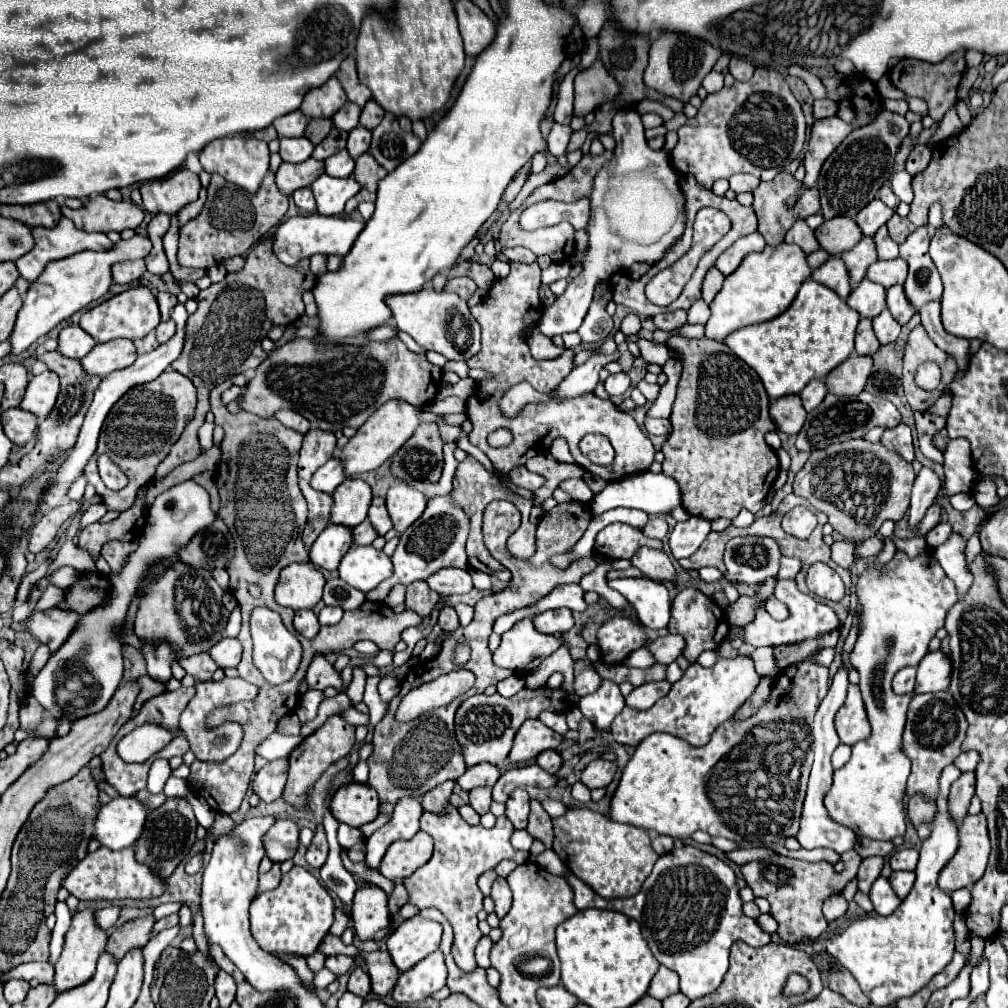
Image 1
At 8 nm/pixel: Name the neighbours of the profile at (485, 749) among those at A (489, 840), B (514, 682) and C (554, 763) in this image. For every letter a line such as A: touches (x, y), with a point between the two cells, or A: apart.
A: apart
B: touches (511, 695)
C: apart

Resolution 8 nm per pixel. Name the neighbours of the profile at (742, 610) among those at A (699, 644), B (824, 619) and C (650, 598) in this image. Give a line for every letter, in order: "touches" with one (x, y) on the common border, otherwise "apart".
A: touches (726, 618)
B: touches (753, 617)
C: apart

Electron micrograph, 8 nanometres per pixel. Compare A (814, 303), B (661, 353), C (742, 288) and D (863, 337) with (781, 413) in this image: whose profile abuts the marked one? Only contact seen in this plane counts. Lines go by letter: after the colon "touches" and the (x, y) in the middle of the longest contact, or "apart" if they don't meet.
A: touches (785, 395)
B: apart
C: apart
D: apart

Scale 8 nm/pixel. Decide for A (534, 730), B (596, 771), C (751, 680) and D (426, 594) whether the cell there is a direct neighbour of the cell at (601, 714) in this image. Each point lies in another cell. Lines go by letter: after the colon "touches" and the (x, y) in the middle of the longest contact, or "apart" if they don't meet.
A: apart
B: apart
C: touches (615, 718)
D: apart

